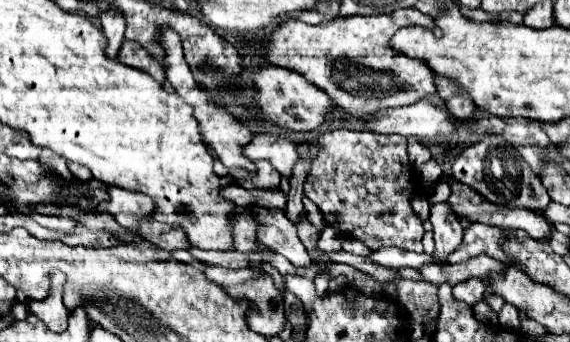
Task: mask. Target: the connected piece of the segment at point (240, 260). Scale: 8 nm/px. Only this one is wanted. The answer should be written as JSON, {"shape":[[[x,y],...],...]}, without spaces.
{"shape":[[[196,247],[188,249],[190,255],[194,255],[196,259],[200,259],[202,263],[214,263],[214,265],[222,265],[222,267],[248,267],[250,265],[250,253],[238,253],[238,251],[230,251],[230,253],[220,253],[220,251],[200,251]]]}

